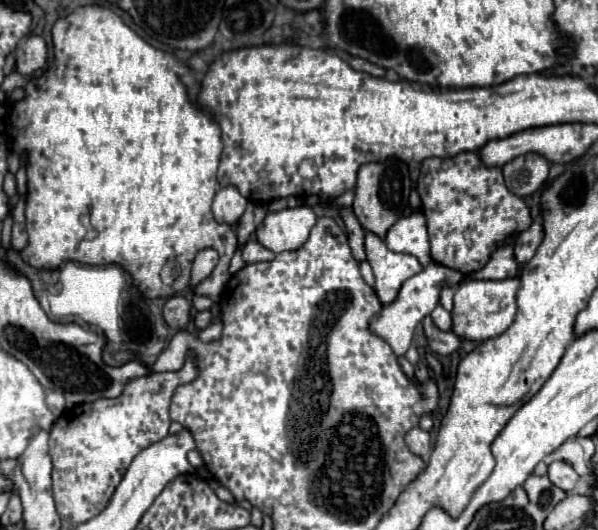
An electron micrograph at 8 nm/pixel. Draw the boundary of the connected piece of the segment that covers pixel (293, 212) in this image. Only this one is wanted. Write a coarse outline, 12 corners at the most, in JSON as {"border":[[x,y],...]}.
{"border":[[311,206],[267,214],[255,236],[275,254],[297,250],[317,214]]}

